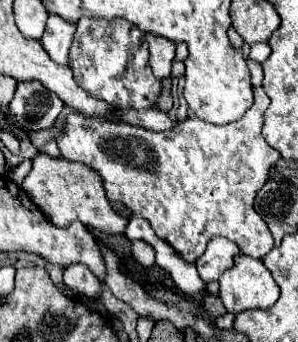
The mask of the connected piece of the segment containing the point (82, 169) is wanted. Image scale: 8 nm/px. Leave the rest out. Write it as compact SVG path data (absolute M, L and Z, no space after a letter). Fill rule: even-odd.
M39 152L32 159L32 171L26 177L22 189L34 199L38 209L58 227L80 221L86 227L104 231L104 233L124 233L128 219L114 213L110 201L106 199L102 177L88 169L84 163L70 163L68 159L54 159L44 152Z

